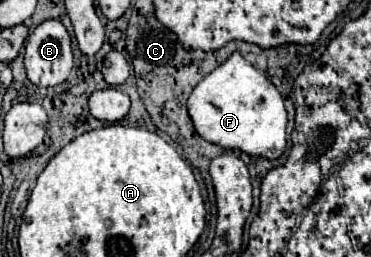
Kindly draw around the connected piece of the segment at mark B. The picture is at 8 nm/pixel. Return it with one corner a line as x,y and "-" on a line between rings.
44,20
42,24
34,28
24,48
24,66
26,66
26,74
30,82
34,82
36,86
44,86
44,88
58,86
68,78
74,66
74,54
72,54
70,34
60,20

